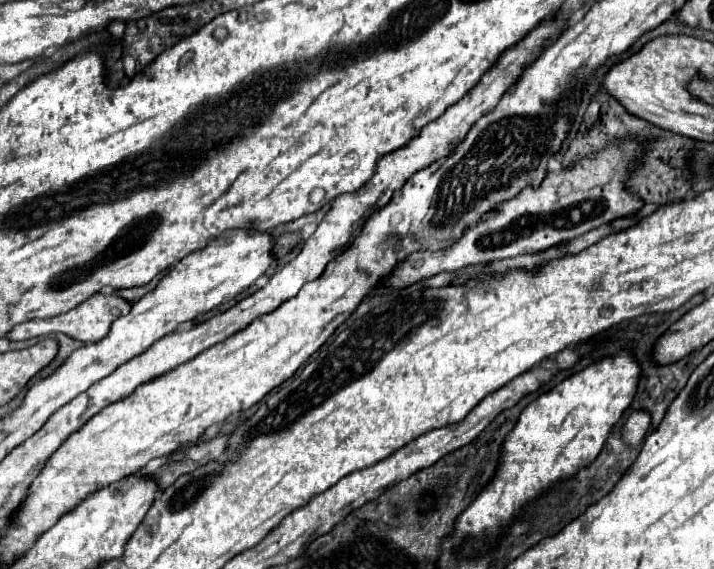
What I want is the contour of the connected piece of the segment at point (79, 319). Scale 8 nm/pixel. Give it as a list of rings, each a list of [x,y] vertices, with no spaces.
[[[94,295],[90,299],[86,299],[82,305],[70,309],[68,313],[62,313],[58,317],[50,317],[46,321],[26,321],[22,325],[14,325],[8,333],[6,339],[10,341],[26,341],[26,339],[34,339],[34,337],[42,337],[42,335],[52,335],[52,333],[64,333],[76,341],[82,343],[96,343],[102,337],[106,337],[106,333],[110,331],[110,325],[114,323],[114,319],[126,315],[130,311],[130,303],[124,301],[122,297],[116,295]]]

